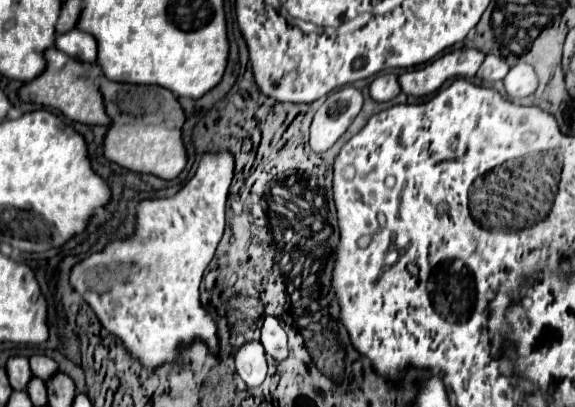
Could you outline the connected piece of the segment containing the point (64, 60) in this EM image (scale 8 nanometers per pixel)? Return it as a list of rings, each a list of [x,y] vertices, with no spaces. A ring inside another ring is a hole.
[[[48,48],[44,52],[44,60],[46,60],[46,68],[42,74],[38,74],[34,80],[26,82],[20,86],[18,90],[18,98],[22,102],[34,102],[40,106],[48,106],[48,108],[56,108],[60,110],[68,120],[72,122],[82,122],[82,124],[100,124],[100,126],[108,126],[108,116],[104,114],[104,104],[96,86],[94,76],[98,76],[98,64],[84,64],[84,62],[76,62],[72,58],[68,58],[66,54],[62,54],[56,48]]]

